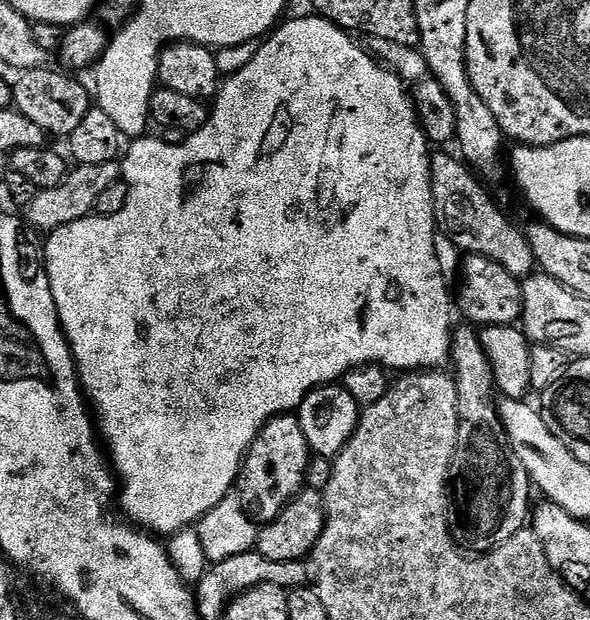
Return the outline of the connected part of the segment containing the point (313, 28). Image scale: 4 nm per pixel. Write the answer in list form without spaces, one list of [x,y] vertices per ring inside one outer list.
[[[311,16],[311,17],[312,17],[312,18],[292,18],[292,19],[290,19],[290,18],[291,18],[291,17],[289,17],[289,18],[288,18],[288,19],[287,19],[287,21],[285,21],[285,22],[284,22],[284,23],[283,23],[283,24],[280,24],[280,25],[277,25],[277,26],[276,26],[276,27],[275,27],[275,29],[273,29],[273,30],[272,30],[272,31],[271,31],[271,33],[269,33],[269,34],[268,34],[268,35],[267,35],[267,37],[265,37],[265,38],[264,38],[264,39],[263,39],[263,41],[261,41],[261,42],[260,42],[260,43],[259,43],[259,45],[257,45],[257,46],[256,46],[256,47],[255,47],[255,49],[256,49],[256,48],[257,48],[257,50],[256,50],[256,55],[254,55],[254,56],[253,56],[253,58],[252,58],[252,59],[250,59],[250,60],[249,60],[249,62],[248,62],[248,63],[246,63],[246,64],[245,64],[245,66],[244,66],[244,67],[242,67],[242,68],[241,68],[241,70],[240,70],[240,71],[238,71],[238,72],[237,72],[237,74],[236,74],[236,75],[234,75],[234,76],[233,76],[233,78],[232,78],[232,79],[230,79],[230,80],[229,80],[229,82],[228,82],[228,83],[226,83],[226,82],[227,82],[227,81],[225,81],[225,82],[224,82],[224,83],[223,83],[223,85],[221,85],[221,86],[220,86],[220,87],[219,87],[219,93],[218,93],[218,94],[216,94],[216,96],[215,96],[215,98],[214,98],[214,104],[216,104],[216,107],[215,107],[215,106],[214,106],[214,105],[213,105],[213,106],[212,106],[212,107],[211,107],[211,110],[210,110],[210,113],[209,113],[209,116],[208,116],[208,123],[207,123],[207,124],[205,124],[205,125],[204,125],[204,127],[202,127],[202,129],[200,129],[200,130],[199,130],[199,131],[198,131],[198,133],[196,133],[196,134],[190,134],[190,135],[187,135],[187,137],[185,137],[185,138],[184,138],[184,139],[183,139],[183,140],[180,140],[180,143],[178,143],[178,144],[177,144],[177,146],[175,146],[175,144],[174,144],[174,143],[172,143],[172,142],[159,142],[159,140],[158,140],[158,139],[156,139],[156,138],[152,138],[152,137],[153,137],[153,136],[141,136],[141,137],[139,137],[139,138],[137,138],[137,139],[135,139],[135,142],[134,142],[134,146],[136,146],[136,183],[135,183],[135,182],[134,182],[134,181],[133,181],[133,182],[132,182],[132,183],[131,183],[131,185],[129,185],[129,187],[128,187],[128,199],[127,199],[127,200],[126,200],[126,208],[122,208],[122,212],[118,212],[118,213],[117,213],[117,214],[115,214],[115,215],[114,215],[114,216],[89,216],[89,217],[87,217],[87,218],[83,218],[83,219],[82,219],[82,220],[74,220],[74,224],[66,224],[66,225],[65,225],[65,226],[63,226],[63,227],[62,227],[62,228],[58,228],[58,229],[57,229],[57,230],[54,230],[54,231],[51,231],[51,233],[49,233],[49,234],[48,234],[48,235],[47,235],[47,238],[48,238],[48,243],[46,243],[46,244],[45,244],[45,243],[43,243],[43,246],[42,246],[42,253],[43,253],[43,256],[44,256],[44,270],[45,270],[45,271],[46,271],[46,272],[47,272],[47,274],[48,274],[48,279],[49,279],[49,280],[50,280],[50,292],[51,292],[51,293],[52,293],[52,295],[53,295],[53,296],[54,296],[54,304],[55,304],[55,305],[56,305],[56,311],[57,311],[57,312],[58,312],[58,316],[59,316],[59,317],[60,317],[60,329],[61,329],[61,330],[63,330],[63,332],[64,332],[64,337],[65,337],[65,338],[67,338],[67,340],[68,340],[68,347],[70,347],[70,348],[71,348],[71,350],[72,350],[72,358],[73,358],[73,359],[74,359],[74,360],[75,360],[75,362],[76,362],[76,372],[77,372],[77,374],[79,374],[79,376],[80,376],[80,384],[81,384],[81,387],[82,387],[82,389],[83,389],[83,391],[84,391],[84,393],[85,393],[85,395],[86,395],[86,398],[87,398],[87,401],[88,401],[88,402],[89,402],[89,403],[90,403],[90,406],[91,406],[91,409],[92,409],[92,410],[93,410],[93,411],[94,411],[94,414],[95,414],[95,417],[96,417],[96,418],[97,418],[97,419],[98,419],[98,430],[99,430],[99,433],[100,433],[100,434],[101,434],[101,435],[102,435],[102,438],[103,438],[103,441],[104,441],[104,442],[105,442],[105,443],[106,443],[106,450],[107,450],[107,453],[108,453],[108,454],[109,454],[109,455],[110,455],[110,462],[111,462],[111,465],[112,465],[112,466],[113,466],[113,467],[114,467],[114,470],[115,470],[115,473],[116,473],[116,474],[117,474],[117,475],[118,475],[118,486],[119,486],[119,490],[118,490],[118,502],[119,502],[119,498],[120,498],[120,506],[121,506],[121,508],[122,508],[122,509],[124,509],[124,514],[125,514],[125,515],[124,515],[124,514],[123,514],[123,517],[124,517],[124,518],[125,518],[125,519],[127,519],[127,521],[128,521],[128,522],[129,522],[129,523],[132,523],[132,524],[135,524],[135,525],[136,525],[136,526],[137,526],[137,527],[139,527],[139,529],[141,529],[141,530],[143,530],[143,531],[145,531],[145,532],[151,532],[151,533],[152,533],[152,534],[153,534],[153,535],[156,535],[156,536],[164,536],[164,535],[160,535],[160,534],[176,534],[176,533],[178,533],[178,532],[179,532],[179,530],[184,530],[184,529],[186,529],[186,528],[187,528],[187,526],[190,526],[190,528],[192,528],[192,527],[195,527],[195,526],[196,526],[196,525],[197,525],[197,523],[198,523],[198,522],[199,522],[199,521],[200,521],[200,519],[202,519],[202,518],[204,518],[204,517],[205,517],[205,516],[206,516],[206,514],[207,514],[207,513],[208,513],[208,512],[210,512],[210,510],[211,510],[211,509],[213,509],[213,508],[214,508],[214,507],[215,507],[215,506],[216,506],[216,505],[217,505],[217,504],[219,504],[219,502],[220,502],[220,501],[222,501],[222,499],[223,499],[223,498],[224,498],[224,497],[226,497],[226,496],[227,496],[227,495],[228,495],[228,494],[231,494],[231,493],[233,493],[233,490],[234,490],[234,487],[235,487],[235,486],[236,486],[236,485],[237,485],[237,482],[238,482],[238,479],[239,479],[239,476],[240,476],[240,466],[241,466],[241,465],[242,465],[242,463],[244,463],[244,456],[245,456],[245,454],[247,454],[247,453],[248,453],[248,449],[249,449],[249,448],[251,448],[251,446],[252,446],[252,442],[253,442],[253,441],[254,441],[254,440],[255,440],[255,438],[256,438],[256,437],[258,437],[258,436],[259,436],[259,434],[260,434],[260,430],[261,430],[261,429],[263,429],[263,427],[264,427],[264,425],[265,425],[265,424],[267,424],[267,423],[268,423],[268,421],[270,421],[270,419],[272,419],[272,418],[279,418],[279,417],[280,417],[280,415],[282,415],[282,414],[292,414],[292,413],[293,413],[293,412],[296,412],[296,411],[299,411],[299,409],[300,409],[300,405],[301,405],[301,404],[302,404],[302,400],[306,400],[306,396],[307,396],[307,395],[308,395],[308,393],[310,393],[310,392],[311,392],[311,391],[312,391],[312,390],[316,390],[316,389],[317,389],[317,388],[318,388],[318,387],[319,387],[319,386],[330,386],[330,385],[333,385],[333,384],[336,384],[336,383],[339,383],[339,382],[340,382],[340,381],[341,381],[341,379],[343,379],[343,377],[344,377],[344,375],[345,375],[345,374],[348,374],[348,373],[350,373],[350,371],[351,371],[351,370],[353,370],[353,369],[354,369],[354,368],[358,368],[358,367],[359,367],[359,366],[366,366],[366,365],[369,365],[369,364],[379,364],[379,365],[381,365],[381,366],[383,366],[383,367],[385,367],[385,368],[387,368],[387,369],[388,369],[388,370],[389,370],[389,371],[392,371],[392,372],[395,372],[395,370],[400,370],[400,371],[396,371],[396,372],[415,372],[415,371],[418,371],[418,370],[435,370],[435,369],[437,369],[437,368],[444,368],[444,367],[447,367],[447,366],[448,366],[448,365],[449,365],[449,362],[450,362],[450,355],[451,355],[451,353],[452,353],[452,332],[453,332],[453,329],[454,329],[454,323],[452,323],[452,310],[453,310],[453,314],[454,314],[454,298],[453,298],[453,295],[452,295],[452,294],[450,294],[450,295],[448,295],[448,282],[447,282],[447,280],[446,280],[446,279],[444,279],[444,278],[447,278],[447,277],[446,277],[446,271],[445,271],[445,270],[444,270],[444,269],[443,269],[443,268],[442,268],[442,267],[441,267],[441,266],[439,266],[439,263],[440,263],[440,262],[439,262],[439,260],[438,260],[438,256],[437,256],[437,255],[436,255],[436,240],[437,240],[437,237],[438,237],[438,223],[437,223],[437,221],[436,221],[436,205],[435,205],[435,204],[434,204],[434,200],[433,200],[433,199],[432,199],[432,159],[431,159],[431,157],[430,157],[430,143],[429,143],[429,141],[428,141],[428,137],[426,137],[426,136],[425,136],[425,135],[424,135],[424,127],[423,127],[423,125],[422,125],[422,123],[421,123],[421,121],[420,121],[420,115],[419,115],[419,113],[418,113],[418,111],[417,111],[417,109],[416,109],[416,103],[415,103],[415,101],[414,101],[414,98],[413,98],[413,95],[412,95],[412,94],[411,94],[411,93],[410,93],[410,90],[409,90],[409,87],[408,87],[408,86],[407,86],[407,85],[406,85],[406,84],[405,84],[405,82],[403,82],[403,81],[402,81],[402,79],[400,79],[400,76],[399,76],[399,74],[396,74],[396,73],[394,73],[394,72],[393,72],[393,71],[392,71],[392,70],[389,70],[389,69],[388,69],[388,67],[387,67],[387,66],[385,66],[385,65],[383,65],[383,64],[381,64],[381,63],[380,63],[380,62],[379,62],[379,61],[377,61],[377,59],[376,59],[376,58],[375,58],[375,57],[373,57],[373,55],[372,55],[372,54],[371,54],[371,53],[369,53],[369,51],[368,51],[368,50],[367,50],[367,49],[365,49],[365,47],[364,47],[364,50],[365,50],[365,51],[364,51],[364,50],[363,50],[363,48],[362,48],[362,47],[360,47],[360,46],[359,46],[359,44],[358,44],[358,43],[356,43],[356,42],[355,42],[355,40],[356,40],[356,41],[357,41],[357,39],[356,39],[356,38],[355,38],[355,37],[353,37],[353,35],[352,35],[352,34],[351,34],[351,33],[349,33],[349,31],[346,31],[346,30],[343,30],[343,29],[342,29],[342,28],[341,28],[341,27],[340,27],[340,26],[337,26],[337,25],[336,25],[336,23],[335,23],[335,22],[331,22],[331,21],[330,21],[330,19],[329,19],[329,18],[322,18],[322,17],[319,17],[319,16]]]

